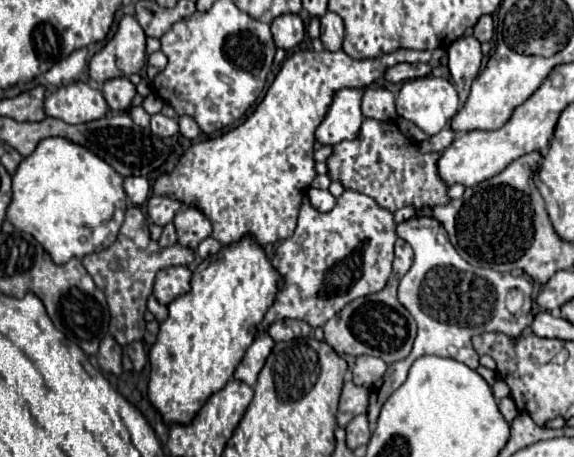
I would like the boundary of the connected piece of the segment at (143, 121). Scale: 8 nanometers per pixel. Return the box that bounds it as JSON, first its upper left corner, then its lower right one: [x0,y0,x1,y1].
[130,107,150,128]

